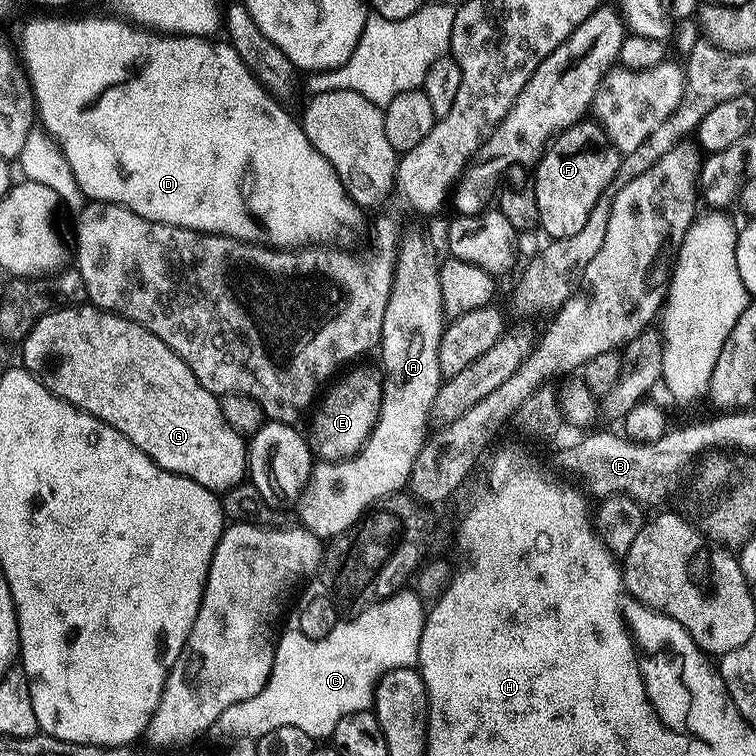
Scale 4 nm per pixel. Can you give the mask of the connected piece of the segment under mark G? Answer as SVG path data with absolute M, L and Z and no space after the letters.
M85 302L75 306L57 306L53 308L51 312L44 315L33 326L30 334L24 337L22 347L24 347L23 367L31 375L42 381L46 386L46 390L50 390L58 398L68 400L73 406L81 408L83 412L90 413L94 418L114 426L114 430L118 430L118 434L122 434L130 442L134 442L134 446L138 446L138 450L145 452L159 468L190 478L217 494L227 492L228 489L245 479L248 470L248 446L245 437L241 433L233 431L225 422L216 393L203 388L198 380L194 378L190 366L186 366L186 362L182 362L182 358L178 358L178 354L174 354L174 350L170 350L170 346L166 346L166 342L162 342L162 338L150 334L150 330L138 326L133 320L128 320L124 316L116 316L112 312L106 312L103 308L96 307L91 302Z

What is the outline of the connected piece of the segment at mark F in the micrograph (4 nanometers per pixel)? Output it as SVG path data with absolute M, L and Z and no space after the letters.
M585 118L579 124L571 124L557 132L536 161L536 177L530 183L531 192L537 199L539 231L554 240L578 234L578 230L586 226L586 218L590 218L598 194L610 186L621 159L621 153L609 142L603 128L591 119Z

